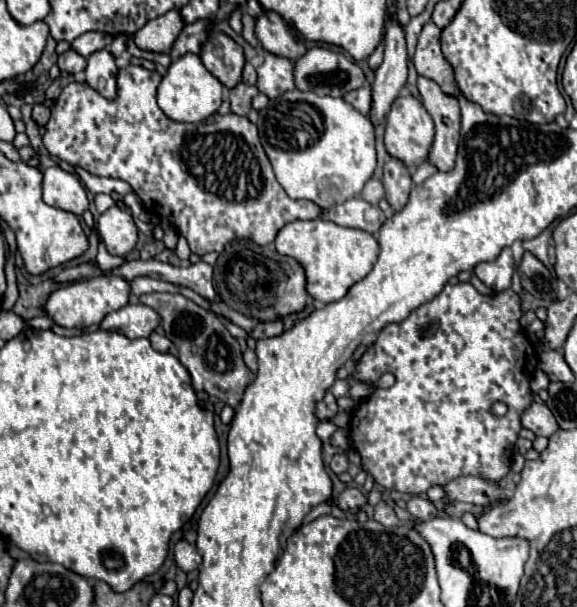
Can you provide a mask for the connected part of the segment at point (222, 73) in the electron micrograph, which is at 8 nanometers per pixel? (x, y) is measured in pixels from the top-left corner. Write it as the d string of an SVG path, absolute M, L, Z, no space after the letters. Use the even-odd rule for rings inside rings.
M212 31L210 39L200 51L206 69L220 79L228 89L234 89L242 81L244 53L242 47L220 31Z

